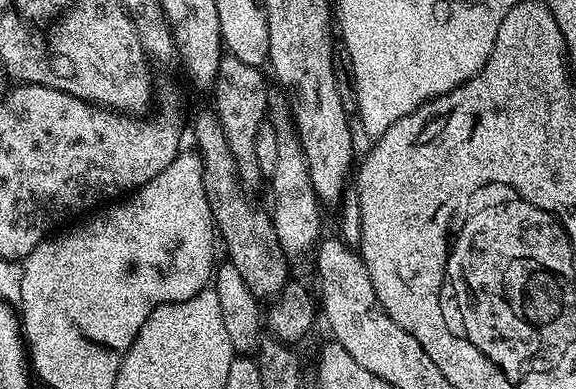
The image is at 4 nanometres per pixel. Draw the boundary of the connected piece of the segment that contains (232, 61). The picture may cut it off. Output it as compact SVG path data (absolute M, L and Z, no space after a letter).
M226 54L220 60L220 66L214 77L212 93L214 93L213 113L220 120L220 128L224 128L224 136L228 139L228 148L232 148L232 160L236 160L238 177L242 185L263 185L264 176L260 172L260 164L256 164L256 132L260 124L267 121L268 103L271 91L266 90L266 78L263 71L252 64L244 64L244 60L236 60L236 56Z

